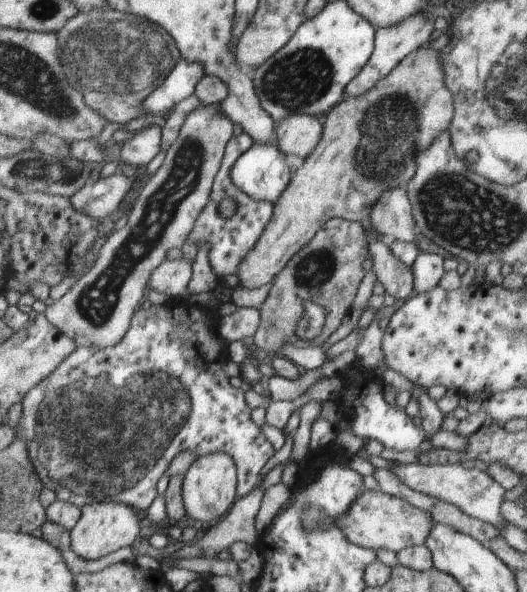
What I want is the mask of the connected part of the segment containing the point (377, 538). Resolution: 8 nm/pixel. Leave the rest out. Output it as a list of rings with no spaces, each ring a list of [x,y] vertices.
[[[377,488],[364,489],[364,493],[358,495],[358,499],[352,503],[350,511],[333,521],[333,527],[343,529],[351,543],[373,551],[378,549],[393,551],[397,555],[402,549],[425,545],[435,523],[427,510],[419,509],[403,498],[383,493]]]

